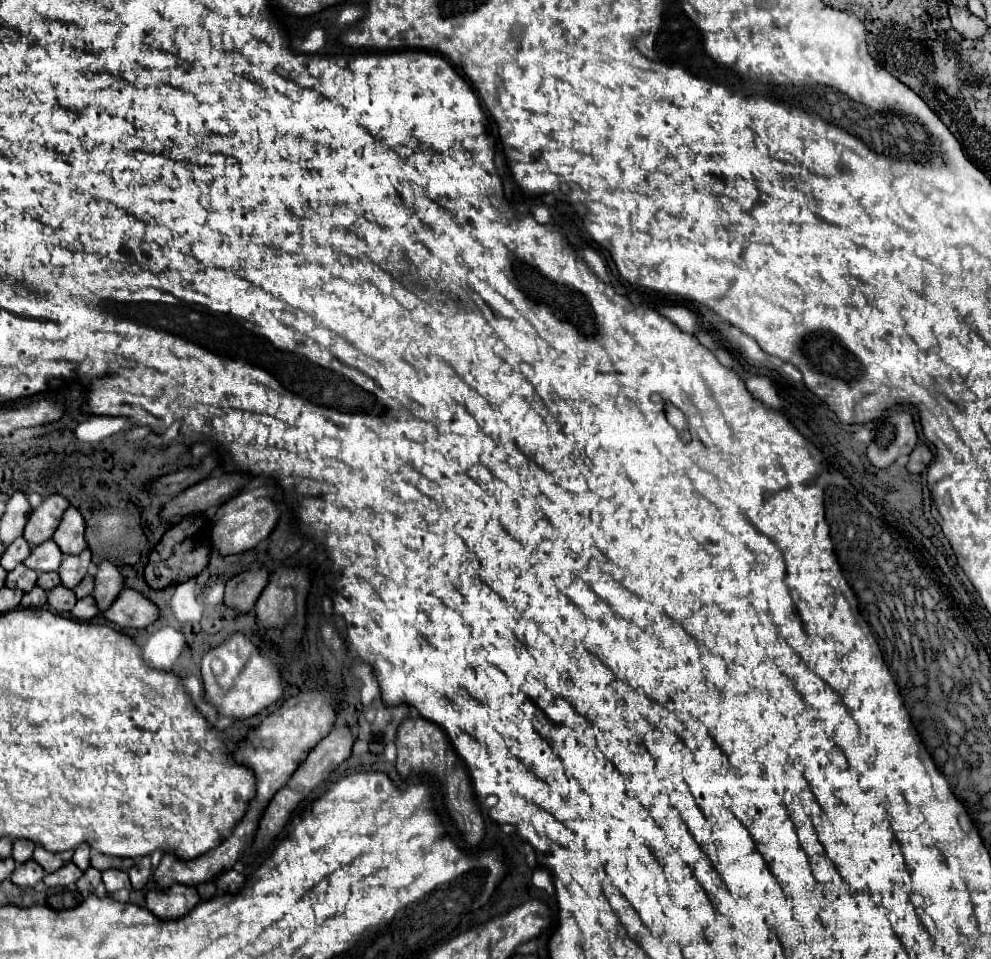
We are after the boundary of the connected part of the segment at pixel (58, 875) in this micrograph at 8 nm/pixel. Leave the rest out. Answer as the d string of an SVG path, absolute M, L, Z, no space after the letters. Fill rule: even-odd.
M69 862L69 864L65 864L61 870L57 870L57 872L53 872L53 874L47 874L47 876L43 878L43 882L45 882L47 888L57 888L57 886L65 888L65 886L75 884L81 876L83 876L83 872L81 872L73 862Z

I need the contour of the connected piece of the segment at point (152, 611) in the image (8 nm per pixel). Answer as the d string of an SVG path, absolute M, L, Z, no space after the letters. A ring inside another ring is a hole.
M125 588L103 616L121 628L147 628L159 618L159 608L141 592Z

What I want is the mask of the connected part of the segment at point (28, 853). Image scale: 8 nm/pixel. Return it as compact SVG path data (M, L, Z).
M13 840L13 860L23 864L27 860L31 860L35 850L35 844L29 840Z

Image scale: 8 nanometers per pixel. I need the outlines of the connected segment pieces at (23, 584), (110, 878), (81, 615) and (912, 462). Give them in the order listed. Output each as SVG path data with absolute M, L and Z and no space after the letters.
M21 564L21 566L17 566L13 572L7 574L5 586L7 586L7 588L19 588L19 590L23 590L23 592L29 592L29 590L35 586L35 582L37 582L37 572L29 570L29 568L25 568L25 566Z
M103 870L103 884L105 884L105 890L113 894L121 888L129 888L129 876L127 872L121 872L121 870Z
M87 596L87 598L83 598L83 600L77 600L77 604L73 606L73 610L71 610L71 614L77 618L77 620L91 620L93 616L97 616L99 614L99 608L97 608L97 604L95 604L95 598L93 596Z
M917 446L917 450L915 450L915 452L911 454L911 458L909 458L907 470L909 470L911 474L921 474L921 470L927 468L927 464L931 462L931 458L933 458L933 454L931 454L925 446Z

